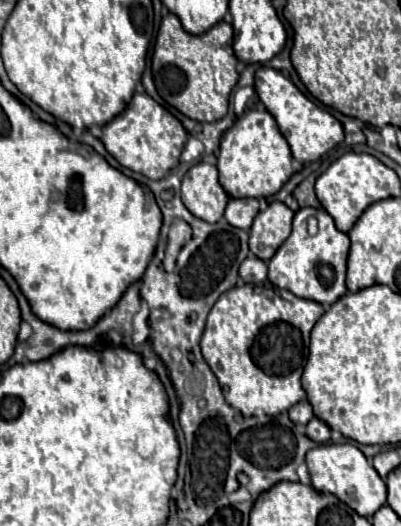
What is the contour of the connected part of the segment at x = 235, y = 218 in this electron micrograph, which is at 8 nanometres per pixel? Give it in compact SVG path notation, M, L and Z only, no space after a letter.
M232 198L224 210L224 218L230 226L250 230L254 216L258 214L258 200L256 198Z

